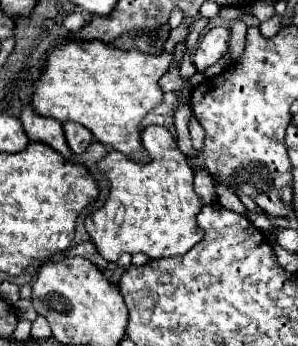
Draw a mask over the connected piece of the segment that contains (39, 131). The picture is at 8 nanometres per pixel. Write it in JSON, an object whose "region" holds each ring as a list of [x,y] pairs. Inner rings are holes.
{"region":[[[28,106],[22,108],[22,126],[24,132],[30,140],[40,140],[48,146],[52,146],[56,152],[60,152],[64,158],[72,158],[72,152],[66,144],[66,136],[62,130],[62,124],[50,118],[40,118],[36,114],[32,114],[32,110],[28,110]]]}

